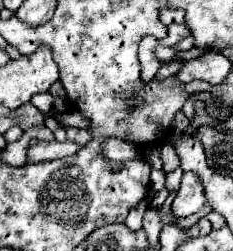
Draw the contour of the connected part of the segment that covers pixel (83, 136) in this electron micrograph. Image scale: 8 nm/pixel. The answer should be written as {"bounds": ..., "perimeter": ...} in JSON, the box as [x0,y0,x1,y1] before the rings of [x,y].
{"bounds":[67,127,91,145],"perimeter":[[[69,127],[67,129],[67,139],[79,143],[79,145],[87,145],[87,141],[91,141],[91,133],[89,131],[83,131],[83,129],[73,129]]]}

